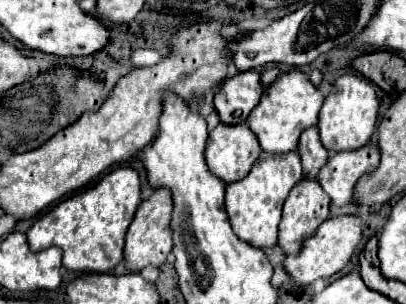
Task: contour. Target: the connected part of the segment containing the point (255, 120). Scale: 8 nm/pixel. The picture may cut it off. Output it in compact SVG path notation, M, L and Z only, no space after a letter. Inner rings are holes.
M288 70L280 74L270 88L264 92L260 104L250 112L248 126L256 132L264 152L292 152L300 140L304 128L318 124L318 112L324 102L324 92L310 82L310 78L300 70Z

